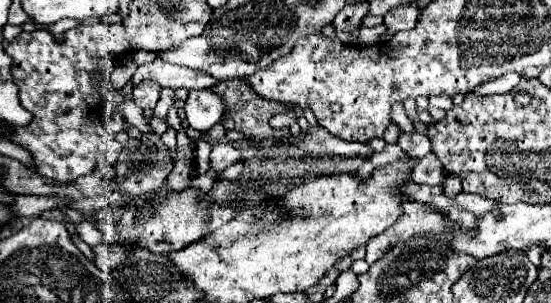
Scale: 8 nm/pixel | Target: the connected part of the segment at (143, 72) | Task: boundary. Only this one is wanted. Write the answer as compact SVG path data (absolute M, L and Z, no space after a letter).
M153 60L149 64L143 64L137 68L137 72L133 74L131 82L133 86L139 84L141 80L151 80L151 82L159 82L161 86L167 88L211 88L217 84L217 80L205 72L197 72L197 70L189 70L185 66L175 66L163 60Z

